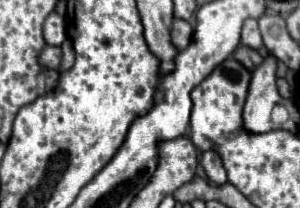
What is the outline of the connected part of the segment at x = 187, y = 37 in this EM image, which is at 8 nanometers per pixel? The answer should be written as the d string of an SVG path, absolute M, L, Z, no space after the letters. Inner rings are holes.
M175 19L173 25L171 25L171 43L181 51L189 45L191 41L191 35L193 35L193 29L187 21L183 19Z

